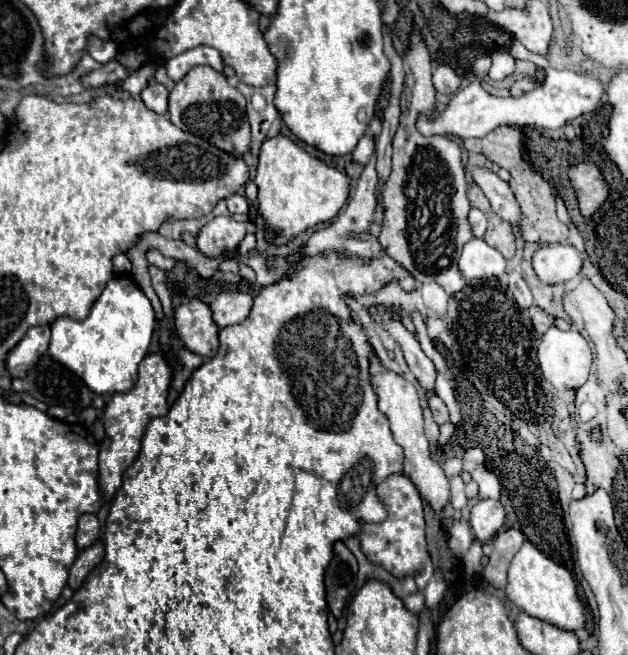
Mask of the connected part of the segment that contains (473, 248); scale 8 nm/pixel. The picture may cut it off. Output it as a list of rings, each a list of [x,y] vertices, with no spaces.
[[[479,238],[467,242],[459,256],[459,272],[463,274],[466,284],[473,280],[499,278],[505,272],[505,266],[505,258]]]

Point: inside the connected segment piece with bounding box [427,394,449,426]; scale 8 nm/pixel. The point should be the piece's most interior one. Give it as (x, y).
(439, 410)

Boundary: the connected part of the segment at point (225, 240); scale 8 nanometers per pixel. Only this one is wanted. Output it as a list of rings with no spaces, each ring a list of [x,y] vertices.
[[[217,216],[217,218],[207,222],[199,230],[199,234],[197,234],[197,248],[207,258],[219,258],[225,252],[233,252],[239,246],[239,242],[245,238],[247,232],[249,232],[249,222],[235,222],[231,216]]]

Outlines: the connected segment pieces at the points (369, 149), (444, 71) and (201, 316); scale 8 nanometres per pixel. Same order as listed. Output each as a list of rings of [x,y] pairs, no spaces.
[[[367,134],[367,136],[363,136],[359,140],[359,144],[357,144],[355,152],[353,152],[353,162],[365,166],[369,162],[371,154],[373,154],[373,138],[369,138],[369,134]]]
[[[435,64],[433,68],[433,86],[441,94],[455,94],[461,86],[461,78],[447,64]]]
[[[193,298],[187,304],[177,306],[175,330],[189,352],[203,356],[205,360],[215,356],[219,348],[219,328],[211,318],[211,308],[199,298]]]

